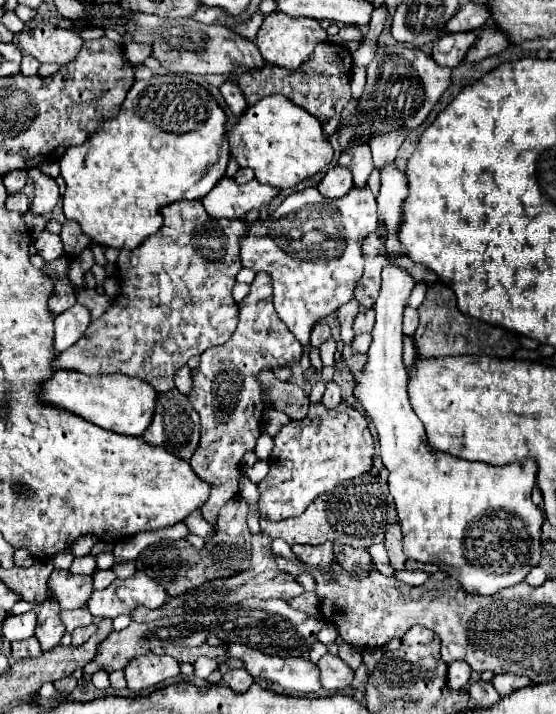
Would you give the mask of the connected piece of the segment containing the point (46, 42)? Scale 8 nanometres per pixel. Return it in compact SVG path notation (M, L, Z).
M38 23L18 35L18 47L40 63L66 65L78 55L82 43L84 41L78 33L52 23Z

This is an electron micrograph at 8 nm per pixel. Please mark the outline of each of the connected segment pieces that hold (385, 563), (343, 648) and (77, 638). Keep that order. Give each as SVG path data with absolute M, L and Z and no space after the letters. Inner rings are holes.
M372 545L372 547L368 547L366 551L370 553L372 563L374 563L374 567L376 567L380 573L384 573L384 575L394 575L394 569L390 567L390 561L388 561L388 555L386 555L386 549L384 549L382 545Z
M342 643L340 645L340 651L338 651L338 657L352 669L358 669L362 665L362 653L356 651L354 647L350 647L348 643Z
M88 625L88 627L76 627L72 631L72 645L82 645L90 635L96 633L96 625Z

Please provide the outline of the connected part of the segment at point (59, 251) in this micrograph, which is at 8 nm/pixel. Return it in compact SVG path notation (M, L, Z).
M40 233L36 239L34 239L34 247L36 251L40 253L40 257L44 261L50 261L50 259L56 259L60 255L64 255L64 249L62 249L62 243L60 243L60 237L54 235L54 233Z

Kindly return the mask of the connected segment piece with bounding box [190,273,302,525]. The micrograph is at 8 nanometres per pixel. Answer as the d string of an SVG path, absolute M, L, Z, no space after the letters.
M256 273L248 297L240 303L240 323L232 337L218 347L206 349L200 355L200 365L192 371L190 401L200 415L200 445L194 451L190 465L198 477L212 483L210 499L202 505L206 521L216 525L220 507L236 497L240 461L246 451L252 451L260 435L260 415L270 407L262 401L262 387L256 375L264 367L290 365L302 357L302 345L296 335L276 317L272 305L272 279L268 273Z

